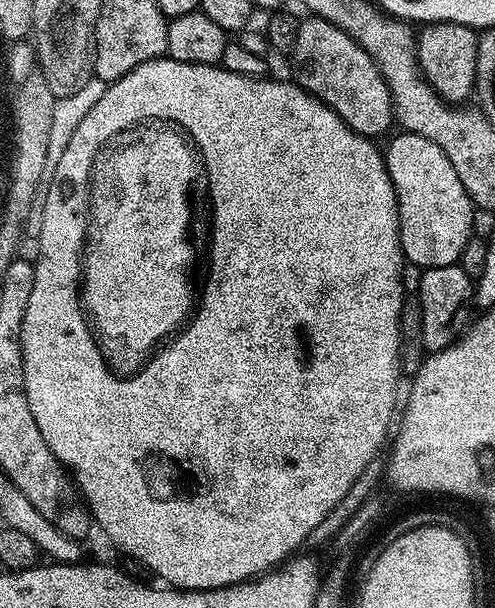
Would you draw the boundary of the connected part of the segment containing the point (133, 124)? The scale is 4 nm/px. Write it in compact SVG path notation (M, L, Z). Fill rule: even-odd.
M158 58L158 59L156 59L156 60L148 60L148 61L147 61L147 62L143 62L143 63L142 63L142 64L141 64L141 65L139 65L139 66L138 66L138 68L136 68L136 69L135 69L135 70L131 70L131 71L130 71L130 72L129 72L129 73L127 73L127 75L126 75L126 76L124 76L124 77L123 77L123 78L119 78L119 79L118 79L118 80L117 80L117 81L115 81L115 82L114 82L114 84L110 84L110 85L108 85L108 87L106 87L106 90L105 90L105 93L104 93L104 94L103 94L103 98L99 98L99 102L95 102L95 106L91 106L91 110L90 110L90 111L89 111L89 112L88 112L88 114L87 114L87 115L86 115L86 116L85 116L85 117L84 117L84 118L83 118L83 122L79 122L79 126L75 126L75 134L71 134L71 139L69 139L69 140L68 140L68 141L67 141L67 146L66 146L66 147L65 147L65 149L64 149L64 150L63 150L63 154L59 154L59 162L55 162L55 163L54 163L54 164L53 164L53 167L52 167L52 173L51 173L51 175L50 175L50 177L49 177L49 187L48 187L48 188L46 188L46 190L45 190L45 193L44 193L44 200L43 200L43 202L42 202L42 208L41 208L41 210L40 210L40 211L39 211L39 220L40 220L40 217L41 217L41 229L39 229L39 230L37 230L37 229L36 229L36 232L35 232L35 235L36 235L36 237L37 237L37 240L38 240L38 244L39 244L39 252L38 252L38 256L37 256L37 259L36 259L36 261L35 261L35 287L34 287L34 288L32 288L32 290L31 290L31 299L30 299L30 300L29 300L29 301L27 301L27 310L26 310L26 311L25 311L25 313L24 313L24 314L23 314L23 322L22 322L22 323L21 323L21 349L22 349L22 350L23 350L23 362L24 362L24 363L25 363L25 393L26 393L26 394L27 394L27 406L31 406L31 415L33 415L33 416L34 416L34 417L35 417L35 426L39 426L39 434L43 434L43 442L47 442L47 446L51 446L51 454L55 454L55 458L59 458L59 462L60 462L60 463L61 463L61 464L64 464L64 465L65 465L65 467L66 467L66 469L68 469L68 471L69 471L69 472L70 472L70 473L73 473L73 474L76 474L76 476L75 476L75 483L76 483L76 485L77 485L77 487L78 487L78 489L79 489L79 491L80 491L80 493L81 493L81 495L82 495L82 497L83 497L83 499L84 499L84 501L85 501L85 503L86 503L86 504L88 504L88 505L89 505L89 511L90 511L90 513L91 513L91 516L92 516L92 519L93 519L93 520L94 520L94 521L95 521L95 524L96 524L96 527L97 527L97 524L98 524L98 526L99 526L99 527L101 527L101 528L102 528L102 530L103 530L103 531L105 531L105 532L106 532L106 534L107 534L107 535L109 535L109 540L110 540L110 542L111 542L111 543L113 543L113 544L114 544L114 546L115 546L115 547L117 547L117 548L122 548L122 550L123 550L123 551L125 551L125 552L126 552L126 554L127 554L127 555L129 555L129 556L130 556L130 558L131 558L131 559L133 559L133 560L138 560L138 562L139 562L139 563L141 563L141 564L142 564L142 566L143 566L143 567L145 567L145 568L150 568L150 570L151 570L151 571L153 571L153 572L154 572L154 574L155 574L155 575L157 575L157 576L158 576L158 578L159 578L159 579L161 579L161 580L165 580L165 581L161 581L161 582L164 582L164 583L165 583L165 584L166 584L166 585L169 585L169 586L172 586L172 587L174 587L174 588L176 588L176 589L178 589L178 590L200 590L200 589L202 589L202 588L227 588L227 587L229 587L229 585L231 585L231 584L244 584L244 583L245 583L245 581L247 581L247 580L252 580L252 579L254 579L254 578L256 578L256 577L258 577L258 576L260 576L260 575L262 575L262 574L265 574L265 573L268 573L268 572L269 572L269 571L270 571L270 570L273 570L273 569L276 569L276 568L277 568L277 567L278 567L278 565L280 565L280 564L281 564L281 563L282 563L282 562L285 562L285 561L288 561L288 560L289 560L289 559L290 559L290 557L288 557L288 556L289 556L289 555L291 555L291 554L292 554L292 552L293 552L293 551L295 551L295 550L296 550L296 548L297 548L297 547L298 547L298 549L300 549L300 548L301 548L301 547L302 547L302 545L304 545L304 542L305 542L305 539L306 539L306 538L307 538L307 536L308 536L308 534L310 534L310 533L311 533L311 530L314 530L314 529L315 529L315 526L317 526L317 525L318 525L318 524L319 524L319 522L322 522L322 520L323 520L323 518L325 518L325 517L326 517L326 516L327 516L327 514L328 514L328 513L330 513L330 511L331 511L331 510L333 510L333 509L335 509L335 504L336 504L336 503L337 503L337 502L340 502L340 501L342 501L342 499L343 499L343 496L344 496L344 495L345 495L345 493L347 493L347 490L349 490L349 489L350 489L350 487L351 487L351 484L352 484L352 483L353 483L353 482L355 482L355 478L357 478L357 477L359 477L359 474L361 474L361 473L363 473L363 468L364 468L364 467L365 467L365 466L367 466L367 464L368 464L368 463L369 463L369 462L371 462L371 461L372 461L372 460L376 460L376 459L378 459L378 456L379 456L379 453L380 453L380 452L377 452L377 451L379 451L379 450L380 450L380 448L381 448L381 447L383 447L383 446L384 446L384 444L385 444L385 435L387 435L387 434L388 434L388 432L389 432L389 423L391 423L391 422L392 422L392 420L393 420L393 407L395 407L395 406L396 406L396 404L397 404L397 376L398 376L398 377L399 377L399 373L400 373L400 372L401 372L401 363L400 363L400 362L399 362L399 342L400 342L400 341L401 341L401 339L400 339L400 338L399 338L399 314L400 314L400 313L401 313L401 301L402 301L402 299L403 299L403 291L402 291L402 288L401 288L401 282L400 282L400 272L401 272L401 265L402 265L402 263L403 263L403 257L402 257L402 254L401 254L401 231L400 231L400 230L399 230L399 210L398 210L398 209L397 209L397 195L396 195L396 194L395 194L395 190L394 190L394 189L393 189L393 183L392 183L392 182L391 182L391 178L390 178L390 177L389 177L389 171L388 171L388 170L386 170L386 169L385 169L385 157L384 157L384 155L383 155L383 152L382 152L382 149L381 149L381 148L380 148L380 147L379 147L379 148L378 148L378 149L377 149L377 148L376 148L376 146L375 146L375 145L373 145L373 144L376 144L376 143L374 143L374 141L373 141L373 140L372 140L372 139L370 139L370 137L368 137L368 136L361 136L361 135L359 135L359 133L357 133L357 132L356 132L356 131L355 131L355 130L351 130L351 129L350 129L350 128L349 128L349 127L348 127L348 126L347 126L347 125L346 125L346 124L345 124L345 123L344 123L344 122L343 122L343 118L339 118L339 114L335 114L335 110L331 110L331 109L330 109L330 108L329 108L329 107L328 107L328 106L326 106L326 104L324 104L324 102L323 102L323 101L322 101L322 100L316 100L316 98L314 98L314 97L313 97L313 96L312 96L312 94L310 94L310 93L309 93L309 92L305 92L305 91L303 91L303 89L301 89L301 88L300 88L300 87L299 87L299 86L298 86L298 85L297 85L297 84L296 84L296 83L295 83L295 82L290 82L290 81L289 81L289 84L288 84L288 82L287 82L287 81L285 81L285 80L269 80L269 79L270 79L270 78L258 78L258 77L255 77L255 76L240 76L240 75L239 75L239 74L237 74L237 73L231 73L231 72L228 72L228 70L227 70L227 69L225 69L225 68L223 68L223 67L222 67L222 66L218 66L218 65L216 65L216 64L188 64L188 63L187 63L187 62L179 62L179 61L178 61L178 60L170 60L170 59L168 59L168 58ZM73 280L75 280L75 292L79 292L79 296L81 296L81 306L83 306L83 324L81 324L81 316L77 316L77 300L73 300ZM89 336L93 336L93 338L91 338L91 340L125 340L125 346L127 346L127 344L129 344L129 340L151 340L151 342L155 342L155 344L157 344L157 346L159 346L159 350L161 350L161 352L164 352L164 356L161 356L161 357L160 357L160 359L157 359L157 361L156 361L156 363L153 363L153 364L152 364L152 367L149 367L149 370L148 370L148 371L147 371L147 372L144 372L144 375L142 375L142 376L141 376L141 377L140 377L140 379L137 379L137 380L133 380L133 383L116 383L116 382L115 382L115 381L113 381L113 380L112 380L112 379L110 379L110 378L109 378L109 376L107 376L107 375L106 375L106 373L105 373L105 371L103 371L103 369L102 369L102 366L101 366L101 363L99 363L99 361L98 361L98 359L97 359L97 358L95 358L95 357L94 357L94 356L93 356L93 354L92 354L92 350L91 350L91 346L90 346L90 344L89 344ZM293 372L305 372L305 380L300 380L300 378L299 378L299 377L297 377L297 376L296 376L296 374L295 374L295 373L293 373ZM333 372L342 372L342 374L343 374L343 375L345 375L345 380L333 380Z

